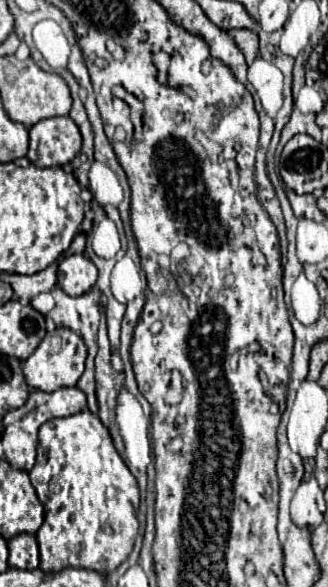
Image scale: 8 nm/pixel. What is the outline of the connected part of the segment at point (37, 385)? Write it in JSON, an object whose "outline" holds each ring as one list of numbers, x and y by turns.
{"outline":[[57,328,55,332,47,334,43,342,37,346,37,350,25,360,23,364,23,374,29,384,29,388,43,390,43,392,55,392,63,386,75,386,79,376,83,374,85,368,85,358,87,358,87,348,73,330,69,328]]}

